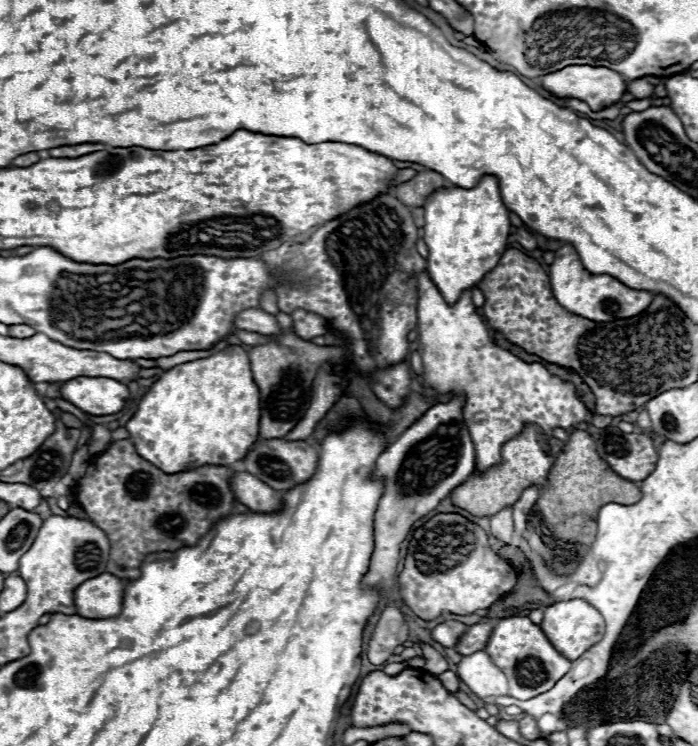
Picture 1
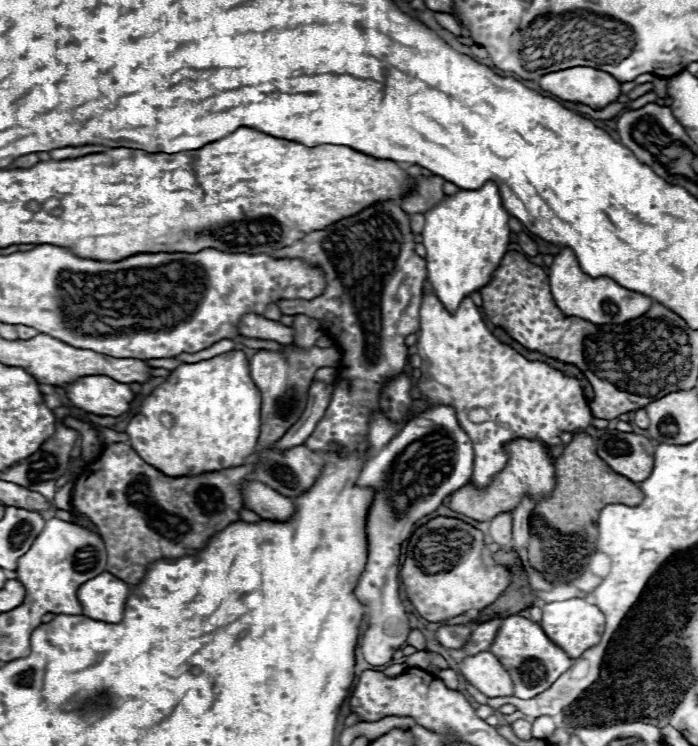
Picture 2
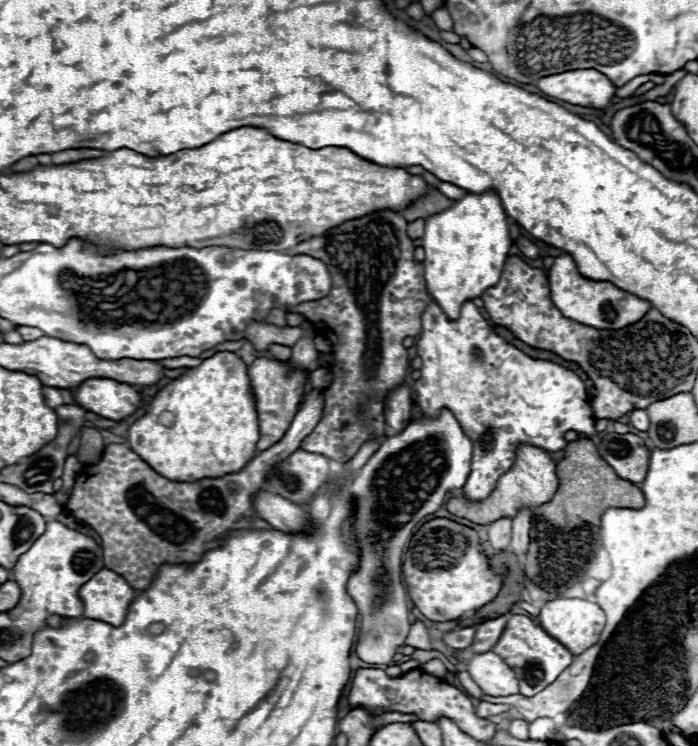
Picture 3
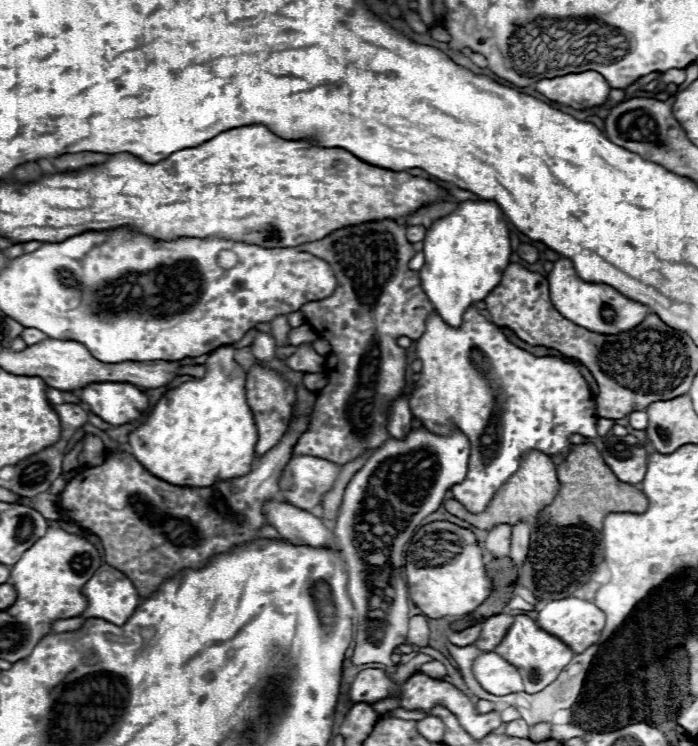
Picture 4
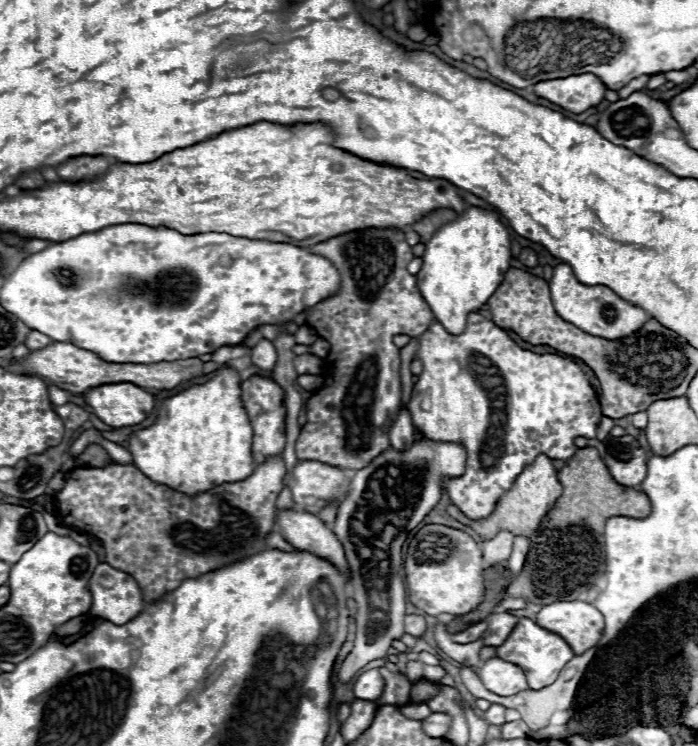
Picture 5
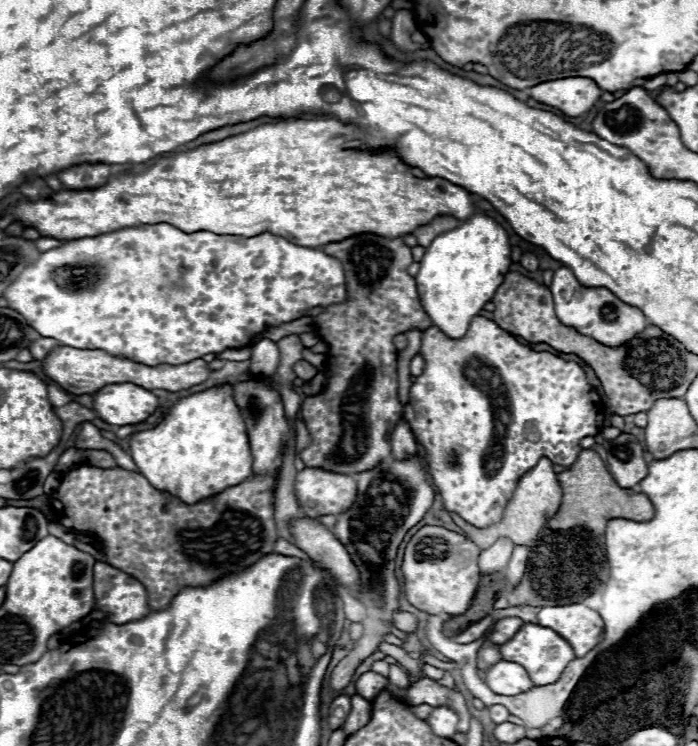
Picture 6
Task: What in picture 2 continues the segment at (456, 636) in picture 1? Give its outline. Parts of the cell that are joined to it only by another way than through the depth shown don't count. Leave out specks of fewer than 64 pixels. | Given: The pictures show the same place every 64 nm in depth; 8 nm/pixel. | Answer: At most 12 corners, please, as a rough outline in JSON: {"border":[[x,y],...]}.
{"border":[[442,626],[436,638],[446,648],[462,648],[470,626]]}

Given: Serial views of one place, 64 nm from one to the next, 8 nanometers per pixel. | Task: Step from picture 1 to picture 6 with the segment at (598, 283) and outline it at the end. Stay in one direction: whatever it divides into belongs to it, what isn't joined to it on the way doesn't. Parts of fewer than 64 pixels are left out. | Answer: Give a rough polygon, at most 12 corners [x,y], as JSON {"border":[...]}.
{"border":[[570,268],[550,292],[564,326],[622,346],[648,326],[606,288],[582,286]]}

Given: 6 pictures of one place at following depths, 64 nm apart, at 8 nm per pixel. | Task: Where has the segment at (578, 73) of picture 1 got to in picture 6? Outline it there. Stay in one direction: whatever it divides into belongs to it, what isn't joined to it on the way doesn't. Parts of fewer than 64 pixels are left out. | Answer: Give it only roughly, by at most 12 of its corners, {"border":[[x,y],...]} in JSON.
{"border":[[590,78],[530,88],[530,98],[564,116],[588,112],[602,90]]}

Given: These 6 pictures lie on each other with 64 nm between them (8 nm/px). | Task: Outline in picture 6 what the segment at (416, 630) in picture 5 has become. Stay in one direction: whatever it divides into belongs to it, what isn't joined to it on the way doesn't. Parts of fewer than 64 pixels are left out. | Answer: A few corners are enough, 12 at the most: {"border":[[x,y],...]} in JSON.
{"border":[[398,610],[394,624],[402,632],[414,632],[418,620]]}

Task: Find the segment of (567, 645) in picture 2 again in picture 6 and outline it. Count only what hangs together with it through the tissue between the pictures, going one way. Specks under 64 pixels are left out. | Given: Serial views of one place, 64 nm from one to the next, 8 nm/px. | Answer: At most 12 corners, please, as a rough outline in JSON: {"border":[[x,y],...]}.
{"border":[[584,604],[544,606],[540,626],[552,626],[582,658],[600,640],[604,622]]}

